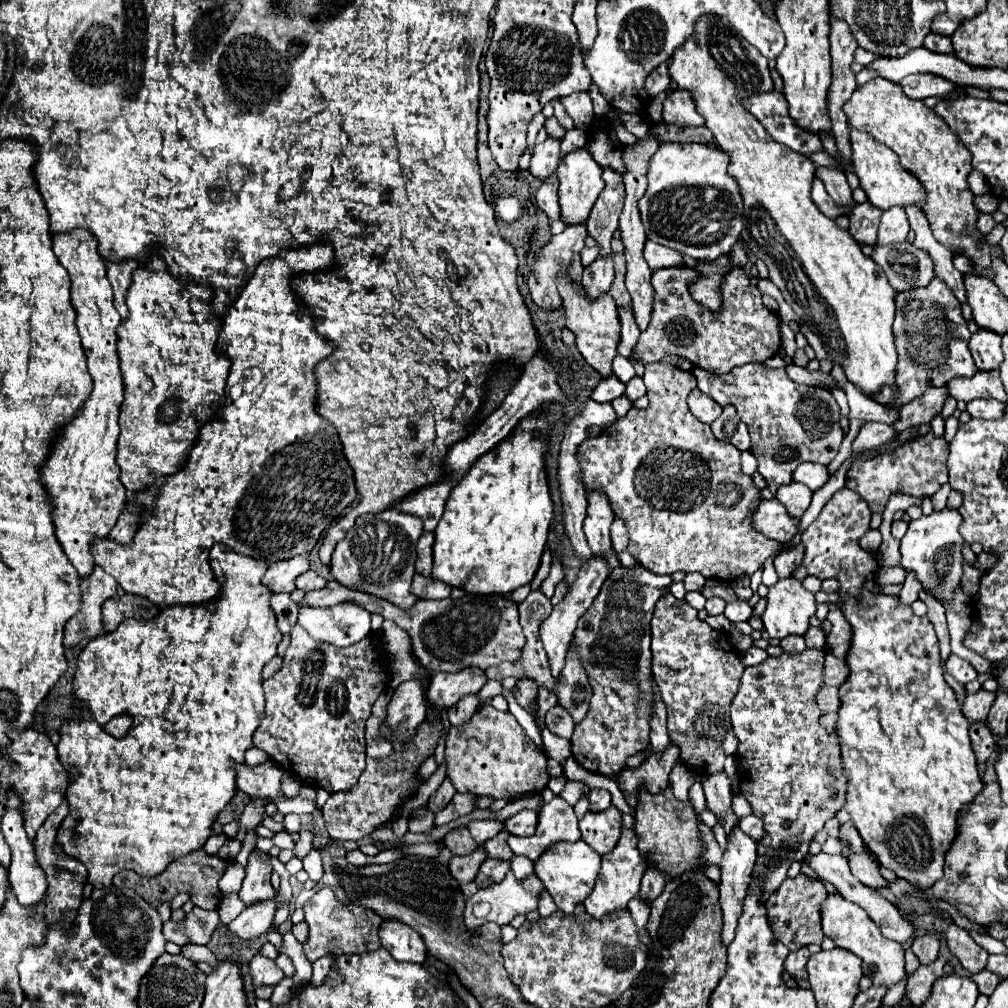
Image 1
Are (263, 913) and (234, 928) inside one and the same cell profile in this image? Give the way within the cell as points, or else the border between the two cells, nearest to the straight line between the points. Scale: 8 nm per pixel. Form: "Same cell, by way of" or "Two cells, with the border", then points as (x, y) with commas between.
Same cell, by way of (242, 931)

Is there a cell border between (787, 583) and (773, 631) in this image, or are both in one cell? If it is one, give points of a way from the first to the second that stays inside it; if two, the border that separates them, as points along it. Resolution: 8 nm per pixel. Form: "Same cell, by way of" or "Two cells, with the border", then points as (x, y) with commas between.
Same cell, by way of (776, 594), (771, 626)

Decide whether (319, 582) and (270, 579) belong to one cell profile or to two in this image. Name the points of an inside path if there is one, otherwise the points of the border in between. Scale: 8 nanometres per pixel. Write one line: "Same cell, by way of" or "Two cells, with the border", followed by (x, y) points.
Two cells, with the border (296, 588), (295, 581), (298, 579), (298, 576), (301, 576), (304, 572), (307, 572), (309, 569)

